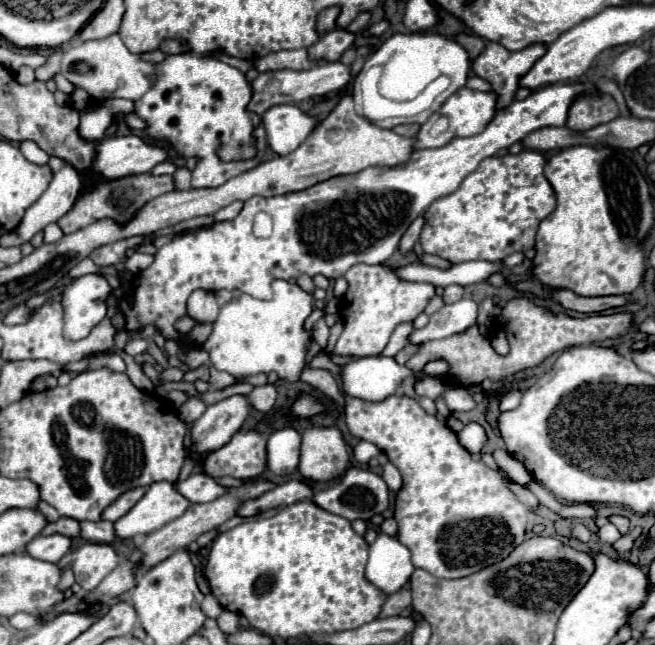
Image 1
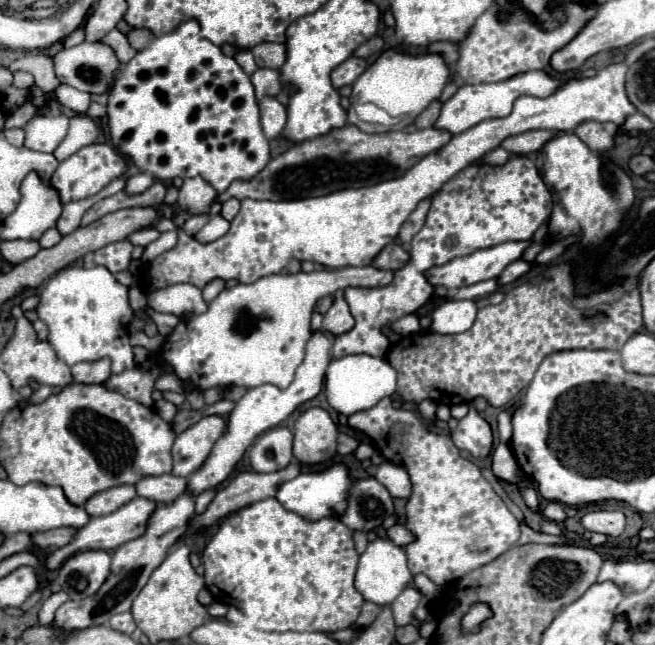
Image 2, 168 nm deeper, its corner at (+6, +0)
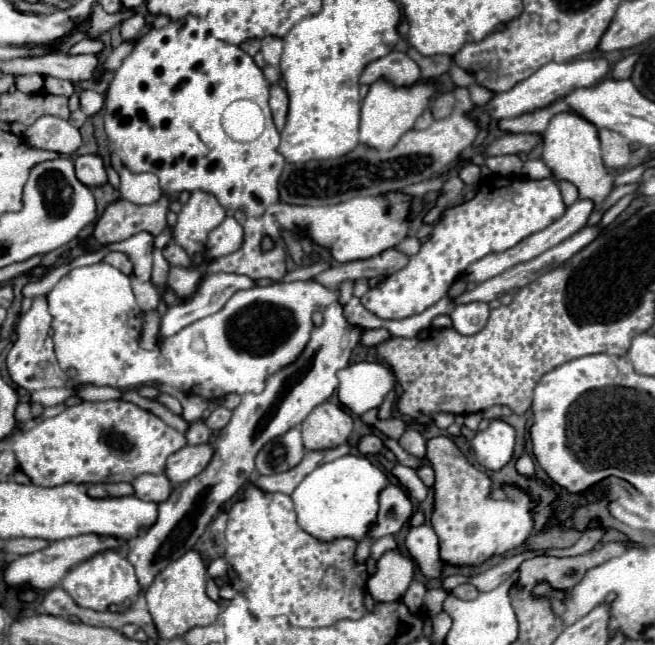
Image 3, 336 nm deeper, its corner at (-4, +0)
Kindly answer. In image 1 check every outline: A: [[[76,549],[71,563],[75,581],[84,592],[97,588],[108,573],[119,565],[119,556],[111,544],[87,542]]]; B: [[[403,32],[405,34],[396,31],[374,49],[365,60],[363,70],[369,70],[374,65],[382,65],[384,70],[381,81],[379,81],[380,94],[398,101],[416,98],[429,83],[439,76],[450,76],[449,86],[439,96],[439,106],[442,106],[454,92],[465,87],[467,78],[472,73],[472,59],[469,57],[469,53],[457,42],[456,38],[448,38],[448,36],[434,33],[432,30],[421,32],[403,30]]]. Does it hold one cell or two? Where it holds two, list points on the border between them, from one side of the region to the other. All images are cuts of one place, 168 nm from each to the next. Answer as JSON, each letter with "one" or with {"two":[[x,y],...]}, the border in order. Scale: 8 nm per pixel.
{"A":"one","B":"one"}

